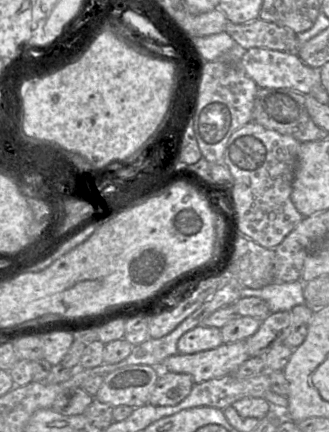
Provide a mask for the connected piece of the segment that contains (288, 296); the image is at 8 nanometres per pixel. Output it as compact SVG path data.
M273 282L261 288L242 288L242 296L260 297L267 303L270 312L289 311L297 306L306 304L304 298L304 283Z

